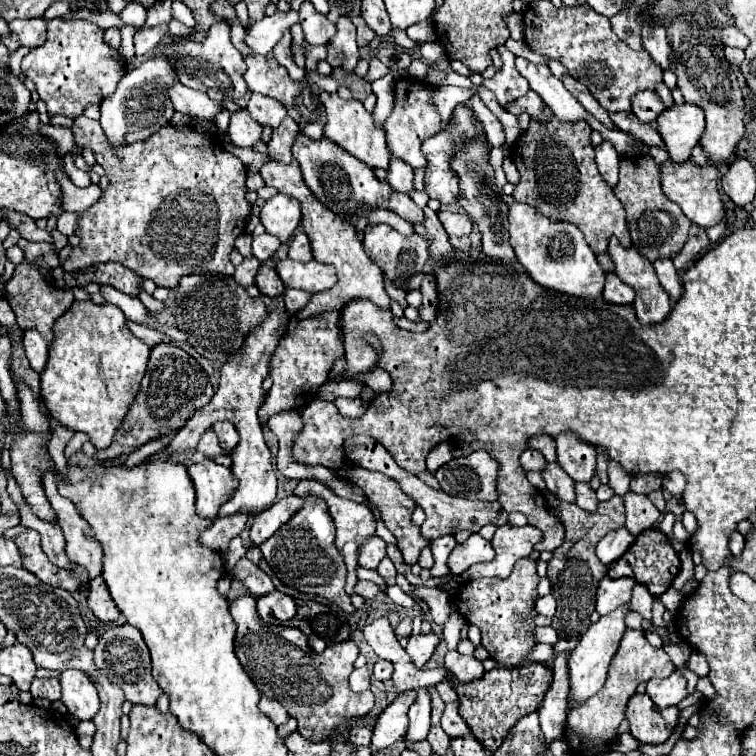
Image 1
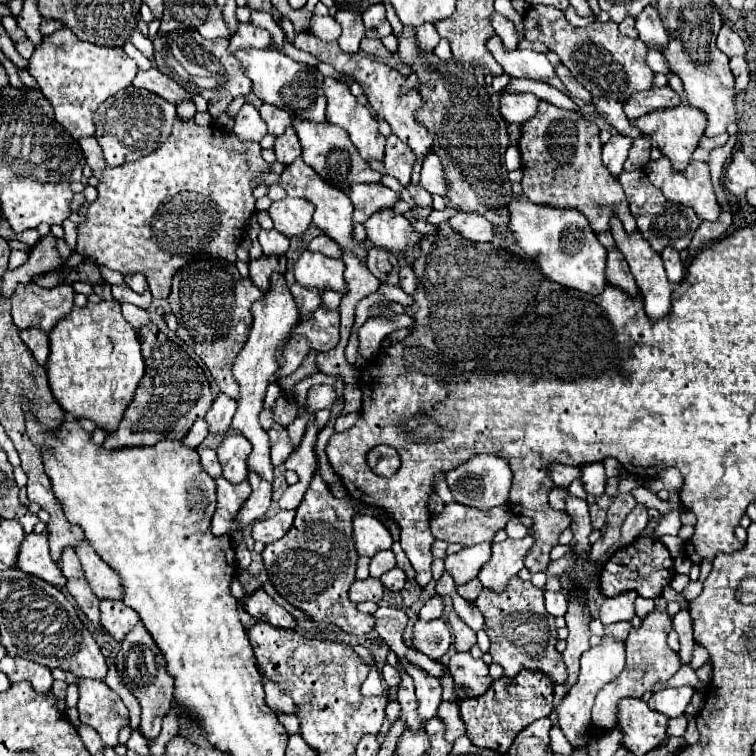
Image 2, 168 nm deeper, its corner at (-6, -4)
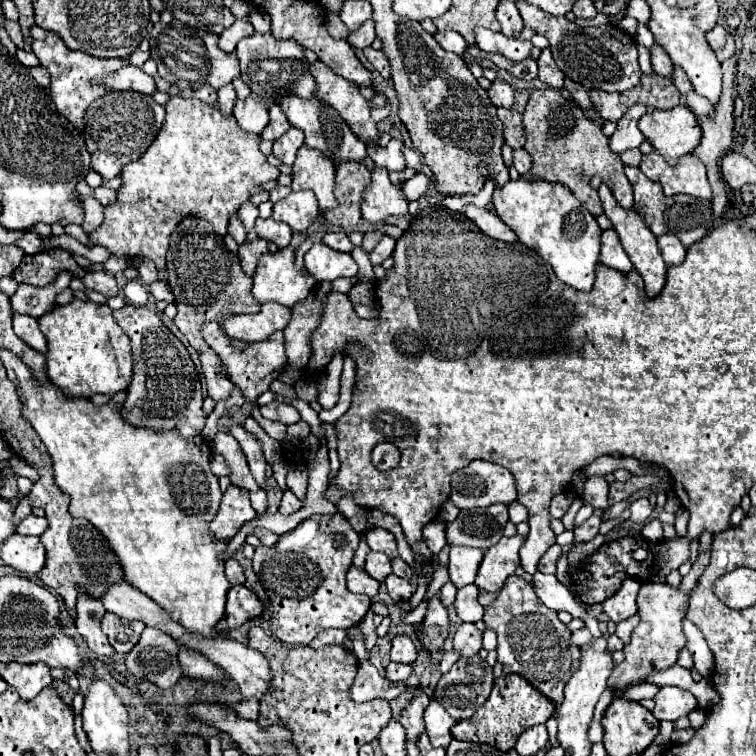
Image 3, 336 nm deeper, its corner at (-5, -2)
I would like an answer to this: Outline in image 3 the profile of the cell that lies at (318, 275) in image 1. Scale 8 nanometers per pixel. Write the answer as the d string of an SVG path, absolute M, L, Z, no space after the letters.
M313 244L305 254L305 268L317 282L331 282L335 278L353 278L357 276L357 262L351 254L333 252L333 248L325 244Z

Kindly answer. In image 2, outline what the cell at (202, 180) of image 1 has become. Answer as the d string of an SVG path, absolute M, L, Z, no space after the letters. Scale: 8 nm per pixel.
M176 118L172 134L156 152L120 168L106 166L94 136L80 140L80 146L88 166L100 180L98 198L88 206L86 222L78 226L76 252L80 256L104 264L120 274L144 274L154 298L168 298L174 270L180 270L182 264L198 252L236 262L238 238L244 238L246 222L256 212L252 190L256 188L258 178L266 172L266 162L260 156L262 146L258 142L240 140L236 134L226 132L220 126L204 128L194 120Z

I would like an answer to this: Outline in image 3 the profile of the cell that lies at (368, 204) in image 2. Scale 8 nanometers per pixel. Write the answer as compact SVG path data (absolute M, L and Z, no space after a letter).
M345 164L337 168L335 196L339 206L325 212L327 222L341 226L343 230L355 230L361 222L361 194L371 184L371 172L363 164Z

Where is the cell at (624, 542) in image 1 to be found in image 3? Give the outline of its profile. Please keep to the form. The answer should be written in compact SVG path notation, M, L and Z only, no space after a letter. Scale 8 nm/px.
M639 498L631 504L631 516L629 516L629 522L635 522L635 524L643 524L649 520L649 516L653 514L653 508L649 504L647 498Z

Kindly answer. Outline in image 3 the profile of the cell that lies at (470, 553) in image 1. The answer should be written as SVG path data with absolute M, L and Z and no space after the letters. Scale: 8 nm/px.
M451 546L451 556L449 556L451 582L457 588L473 584L481 560L483 560L483 550L479 550L479 548Z

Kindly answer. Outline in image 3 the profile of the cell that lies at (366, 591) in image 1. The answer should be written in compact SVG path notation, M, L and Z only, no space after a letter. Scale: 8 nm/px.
M351 566L347 572L347 588L353 594L367 594L369 598L373 598L379 590L379 582L373 580L365 570L357 570L355 566Z

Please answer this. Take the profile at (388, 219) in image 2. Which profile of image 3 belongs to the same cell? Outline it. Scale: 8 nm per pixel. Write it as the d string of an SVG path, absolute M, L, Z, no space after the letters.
M375 168L371 176L373 184L365 190L361 202L363 220L371 226L383 226L391 216L407 216L409 202L401 196L401 188L391 184L387 170Z

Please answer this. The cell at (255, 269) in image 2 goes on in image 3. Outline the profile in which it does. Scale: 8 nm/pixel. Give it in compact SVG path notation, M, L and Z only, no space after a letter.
M253 240L253 242L245 242L239 246L239 260L241 260L241 268L245 274L253 276L259 264L259 256L263 256L265 252L269 252L269 244L267 240Z

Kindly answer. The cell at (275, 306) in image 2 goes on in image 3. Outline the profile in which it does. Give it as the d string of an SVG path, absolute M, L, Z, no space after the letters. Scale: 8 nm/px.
M287 246L275 254L261 256L253 276L253 296L259 304L279 302L293 308L309 296L313 284L313 276L295 270L295 250Z

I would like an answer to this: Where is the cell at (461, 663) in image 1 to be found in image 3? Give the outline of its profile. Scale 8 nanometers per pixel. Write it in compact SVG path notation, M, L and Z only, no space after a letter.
M479 656L459 658L449 674L441 676L435 688L435 698L445 710L457 718L471 718L487 700L493 688L493 670Z

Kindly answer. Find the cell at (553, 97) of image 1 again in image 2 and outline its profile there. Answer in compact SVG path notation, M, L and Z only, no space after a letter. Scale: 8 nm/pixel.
M494 34L488 42L486 48L492 52L494 60L502 66L506 74L512 78L530 78L530 80L546 80L554 78L554 66L548 62L546 54L540 54L536 50L508 50L504 48L502 40Z

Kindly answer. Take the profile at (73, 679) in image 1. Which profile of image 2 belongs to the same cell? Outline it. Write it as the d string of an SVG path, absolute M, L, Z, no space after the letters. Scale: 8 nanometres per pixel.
M80 680L80 720L94 728L104 744L116 746L118 732L128 726L128 708L120 700L120 696L102 680Z

